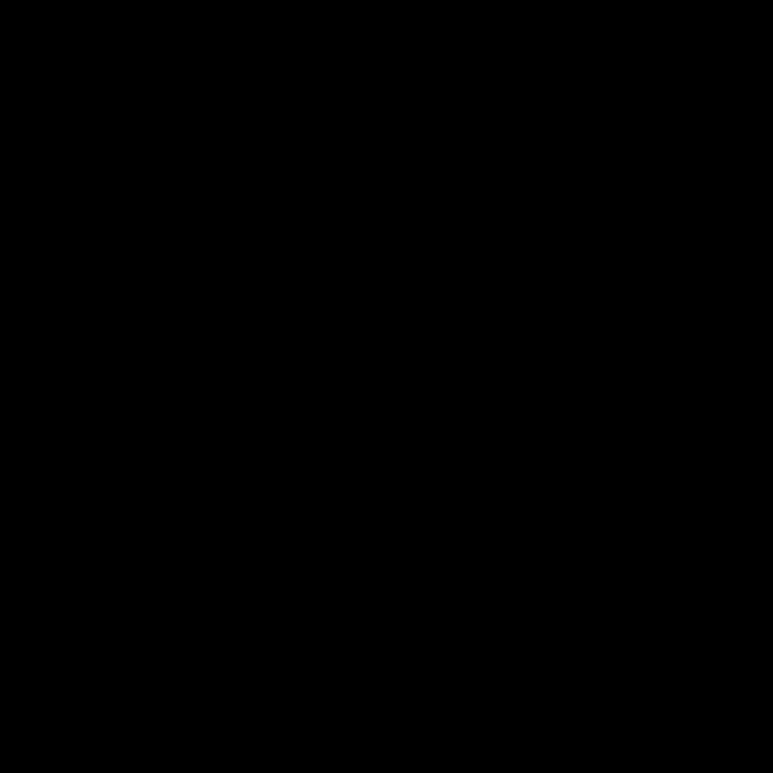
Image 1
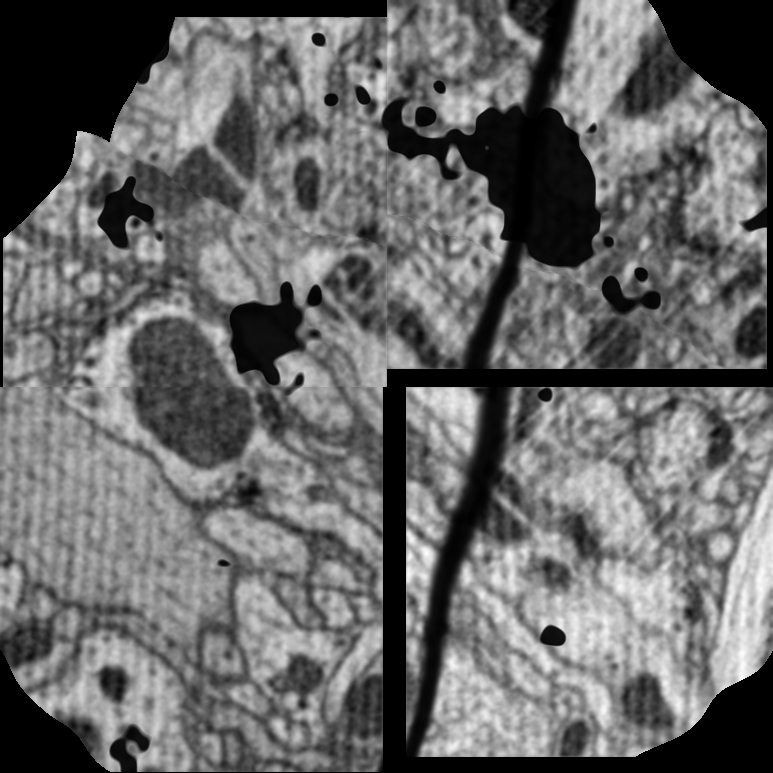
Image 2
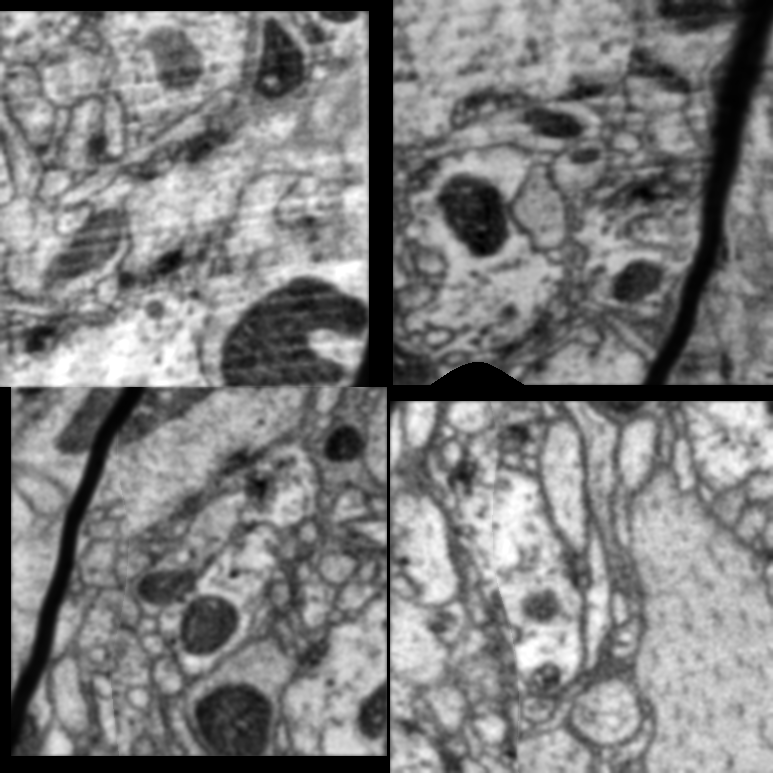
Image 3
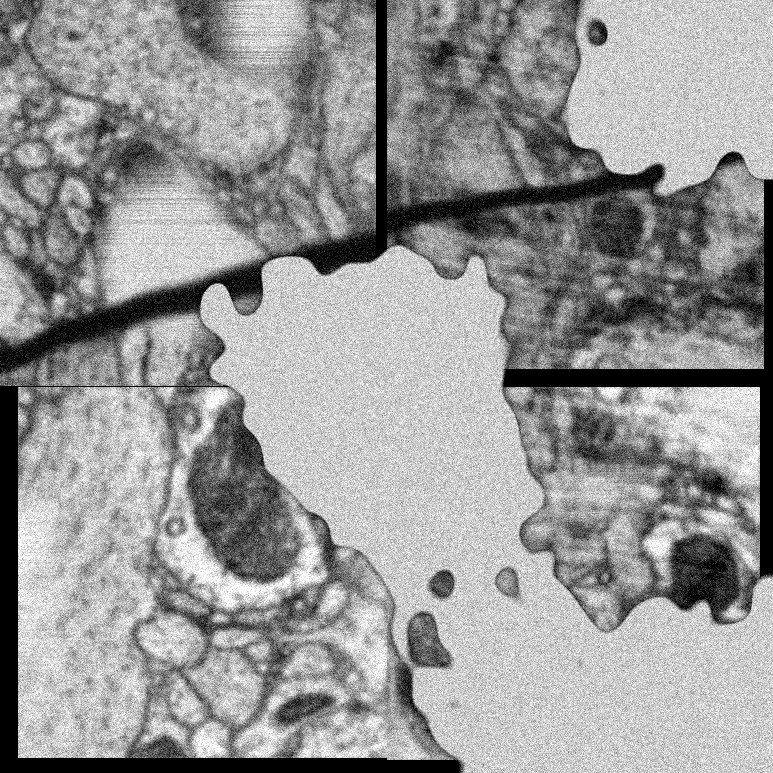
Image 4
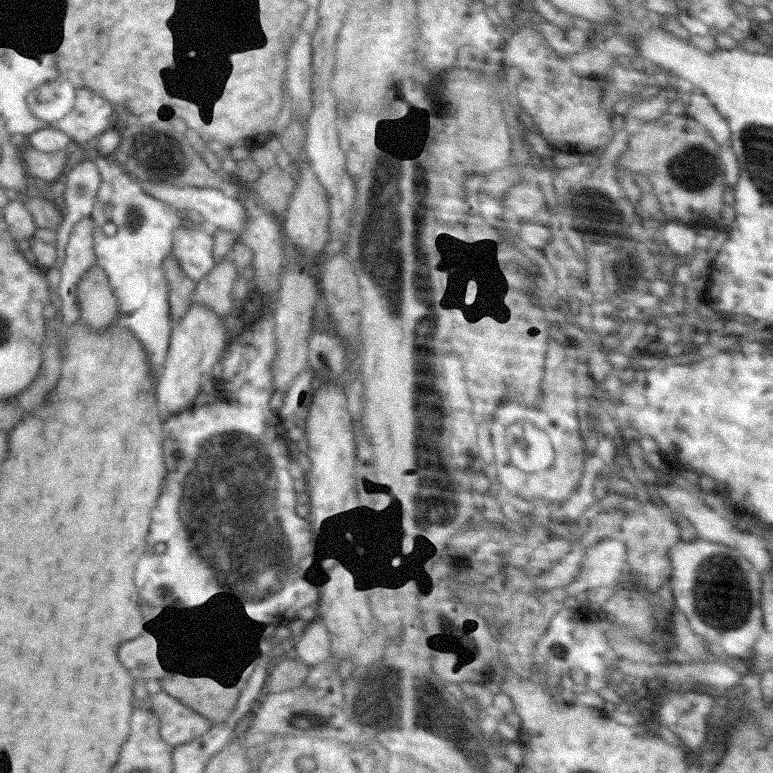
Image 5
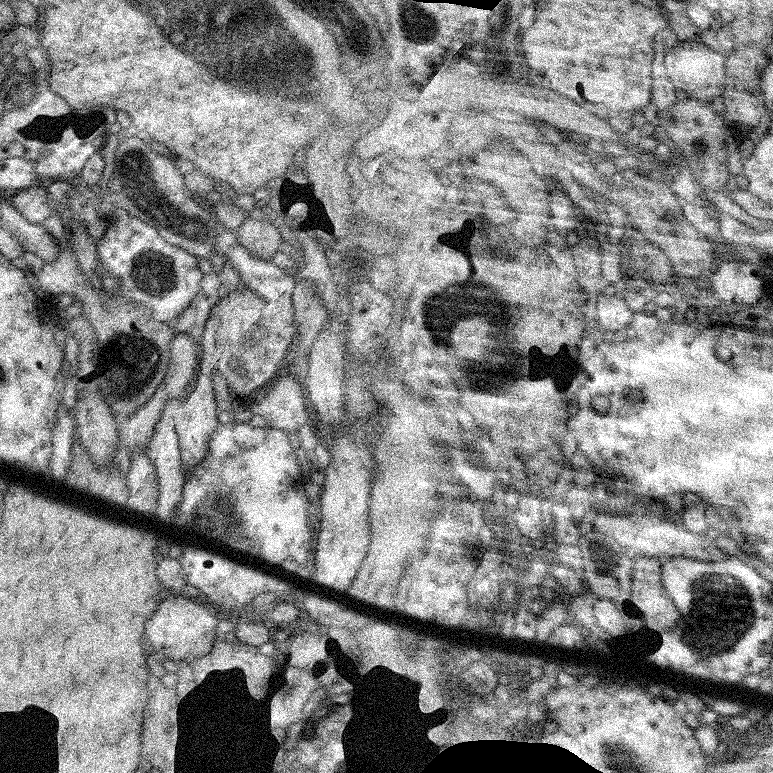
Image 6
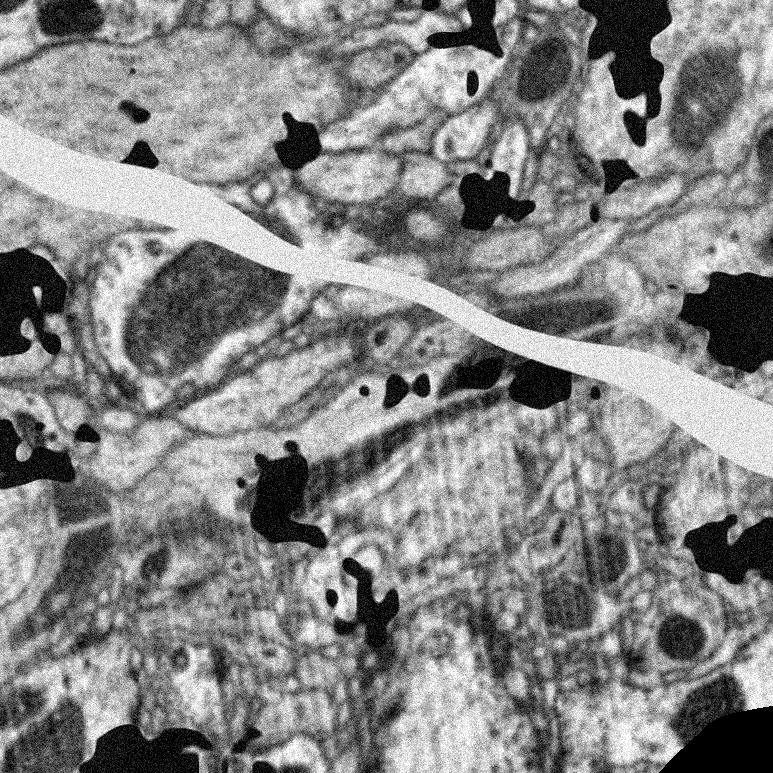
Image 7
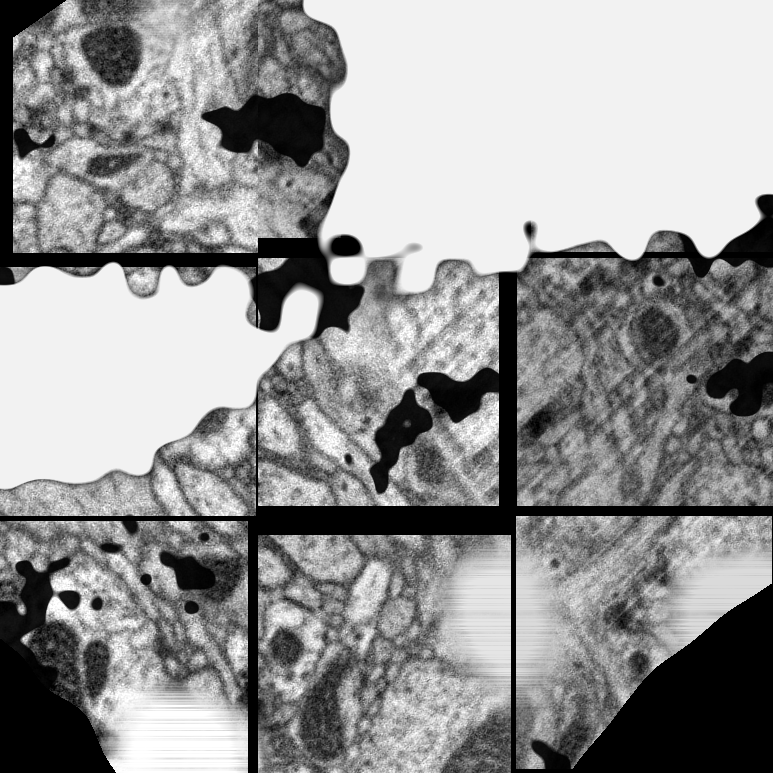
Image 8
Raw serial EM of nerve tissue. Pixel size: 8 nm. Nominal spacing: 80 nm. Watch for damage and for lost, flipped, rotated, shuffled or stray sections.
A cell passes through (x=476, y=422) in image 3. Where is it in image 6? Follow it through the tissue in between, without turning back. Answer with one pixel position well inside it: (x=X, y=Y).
(x=284, y=404)

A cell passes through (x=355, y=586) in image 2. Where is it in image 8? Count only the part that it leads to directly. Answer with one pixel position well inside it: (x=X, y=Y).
(x=271, y=572)

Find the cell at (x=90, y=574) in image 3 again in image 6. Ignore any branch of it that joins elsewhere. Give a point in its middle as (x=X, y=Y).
(x=263, y=240)

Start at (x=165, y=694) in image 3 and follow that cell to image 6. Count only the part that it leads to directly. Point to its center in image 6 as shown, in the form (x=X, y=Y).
(x=192, y=322)

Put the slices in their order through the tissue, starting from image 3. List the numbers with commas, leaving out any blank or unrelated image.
3, 6, 8, 4, 7, 5, 2

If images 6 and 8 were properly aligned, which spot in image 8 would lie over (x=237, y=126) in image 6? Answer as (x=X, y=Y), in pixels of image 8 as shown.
(x=433, y=716)

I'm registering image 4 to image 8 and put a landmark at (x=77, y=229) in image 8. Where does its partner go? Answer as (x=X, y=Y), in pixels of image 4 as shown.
(x=228, y=675)

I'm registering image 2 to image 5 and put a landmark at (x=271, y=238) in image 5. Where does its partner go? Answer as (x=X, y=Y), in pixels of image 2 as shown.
(x=429, y=557)

